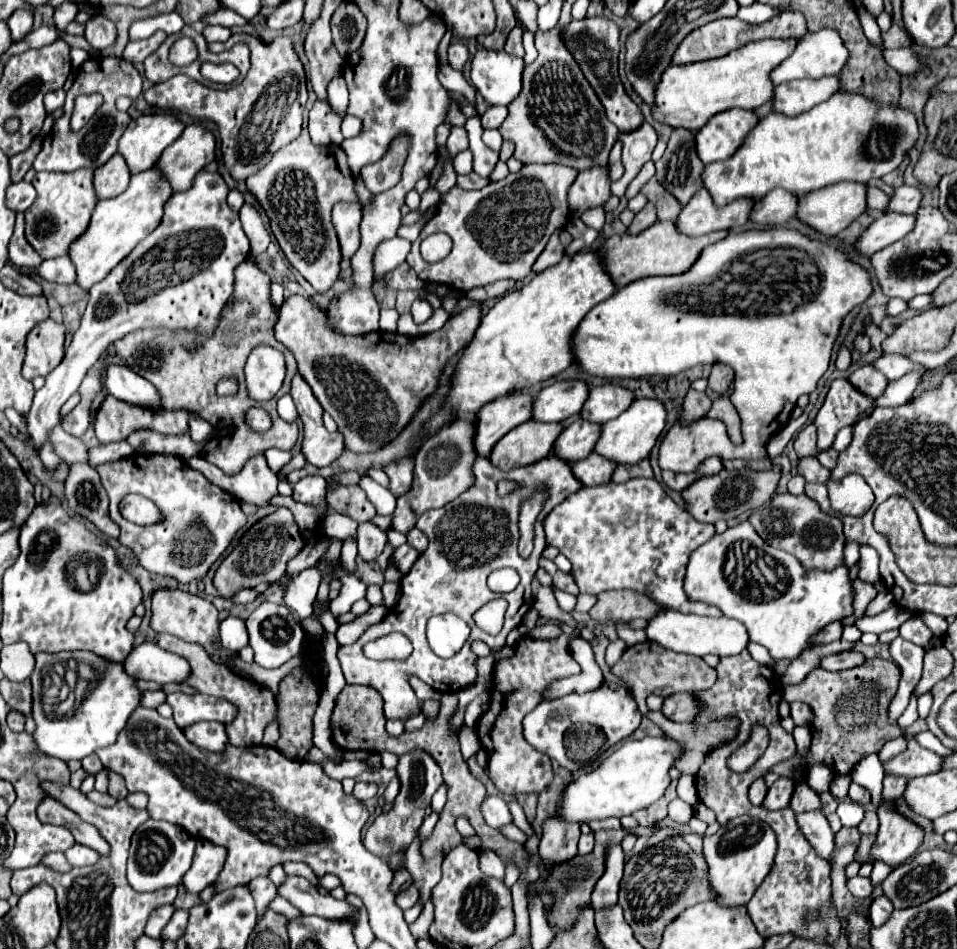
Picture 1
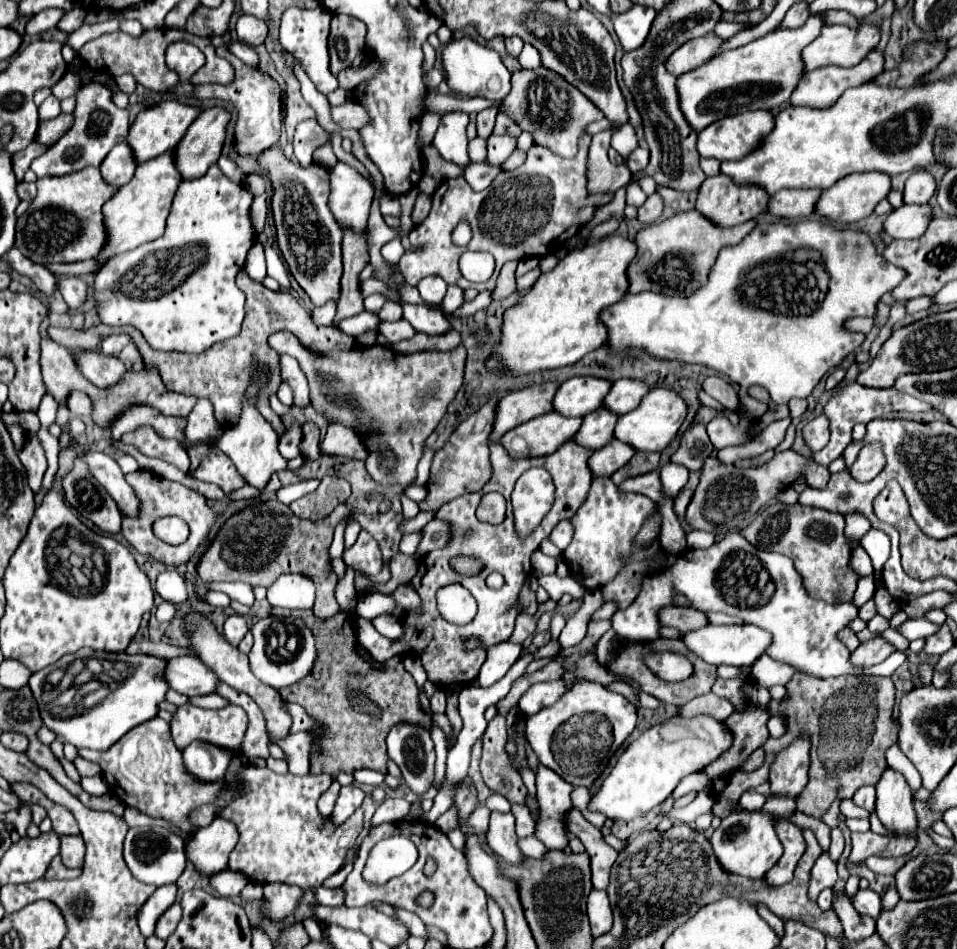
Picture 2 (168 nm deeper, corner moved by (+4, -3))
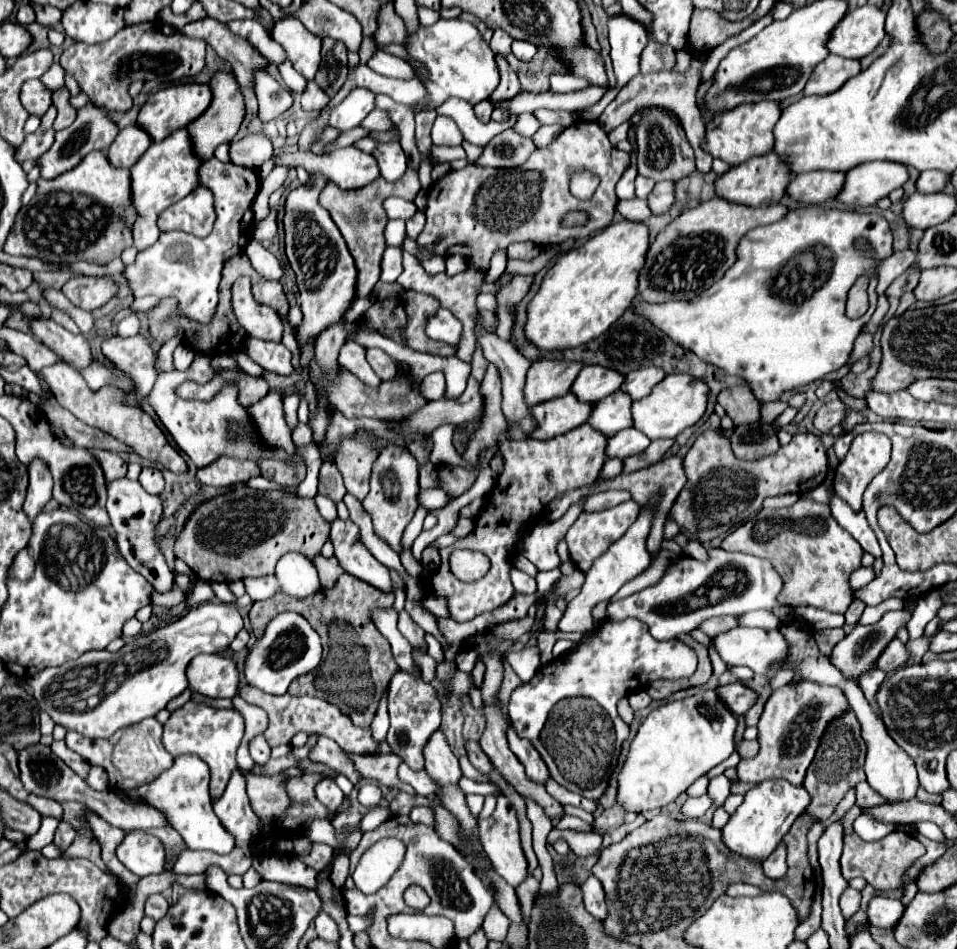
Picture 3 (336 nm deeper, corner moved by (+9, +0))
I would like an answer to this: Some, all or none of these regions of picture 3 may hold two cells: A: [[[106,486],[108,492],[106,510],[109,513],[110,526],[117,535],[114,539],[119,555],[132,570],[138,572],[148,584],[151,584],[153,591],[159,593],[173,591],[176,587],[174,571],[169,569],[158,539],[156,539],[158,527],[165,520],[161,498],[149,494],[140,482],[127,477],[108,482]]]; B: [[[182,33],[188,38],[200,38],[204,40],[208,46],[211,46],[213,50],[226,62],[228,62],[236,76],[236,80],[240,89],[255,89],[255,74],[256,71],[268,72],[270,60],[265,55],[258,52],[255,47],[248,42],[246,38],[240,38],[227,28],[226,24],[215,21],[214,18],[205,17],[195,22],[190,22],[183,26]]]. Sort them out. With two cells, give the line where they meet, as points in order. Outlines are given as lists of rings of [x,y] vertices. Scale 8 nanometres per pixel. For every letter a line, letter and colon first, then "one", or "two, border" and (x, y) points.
A: one
B: one

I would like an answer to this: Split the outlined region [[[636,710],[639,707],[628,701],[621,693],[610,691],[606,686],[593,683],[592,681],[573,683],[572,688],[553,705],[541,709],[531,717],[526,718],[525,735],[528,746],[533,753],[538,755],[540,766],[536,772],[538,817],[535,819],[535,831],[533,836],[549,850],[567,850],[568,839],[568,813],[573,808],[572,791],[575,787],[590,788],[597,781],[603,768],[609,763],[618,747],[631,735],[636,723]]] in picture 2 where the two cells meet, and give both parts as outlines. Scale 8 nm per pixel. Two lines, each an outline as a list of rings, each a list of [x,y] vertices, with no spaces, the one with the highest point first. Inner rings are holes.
[[[592,681],[573,683],[572,688],[563,696],[559,696],[556,703],[526,718],[527,744],[533,749],[533,753],[538,755],[540,763],[555,771],[564,781],[575,787],[590,788],[592,783],[597,781],[618,747],[625,742],[624,740],[635,728],[639,727],[639,723],[636,723],[636,710],[639,711],[638,706],[628,701],[621,693],[610,691],[606,686]]]
[[[540,764],[536,772],[538,817],[535,819],[535,831],[533,836],[546,846],[549,850],[567,850],[570,839],[568,839],[568,813],[573,808],[572,791],[575,786],[564,781],[552,769]]]

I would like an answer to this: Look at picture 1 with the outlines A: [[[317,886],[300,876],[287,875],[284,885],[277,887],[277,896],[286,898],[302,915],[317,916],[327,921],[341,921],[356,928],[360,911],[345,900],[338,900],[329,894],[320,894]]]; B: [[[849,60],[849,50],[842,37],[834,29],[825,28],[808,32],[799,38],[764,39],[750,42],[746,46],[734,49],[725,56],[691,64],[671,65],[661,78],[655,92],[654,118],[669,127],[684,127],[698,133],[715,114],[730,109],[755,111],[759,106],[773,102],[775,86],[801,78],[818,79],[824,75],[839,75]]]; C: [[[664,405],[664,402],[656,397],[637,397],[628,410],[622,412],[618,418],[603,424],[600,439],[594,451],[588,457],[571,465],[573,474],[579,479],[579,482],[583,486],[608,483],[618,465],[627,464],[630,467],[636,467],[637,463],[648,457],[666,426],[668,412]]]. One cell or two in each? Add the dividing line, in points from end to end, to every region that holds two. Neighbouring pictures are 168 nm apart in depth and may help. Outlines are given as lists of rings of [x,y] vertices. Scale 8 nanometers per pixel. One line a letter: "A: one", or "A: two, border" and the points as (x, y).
A: one
B: two, border (799, 39), (790, 55), (770, 74), (770, 79), (775, 85)
C: two, border (592, 451), (610, 457), (618, 464)

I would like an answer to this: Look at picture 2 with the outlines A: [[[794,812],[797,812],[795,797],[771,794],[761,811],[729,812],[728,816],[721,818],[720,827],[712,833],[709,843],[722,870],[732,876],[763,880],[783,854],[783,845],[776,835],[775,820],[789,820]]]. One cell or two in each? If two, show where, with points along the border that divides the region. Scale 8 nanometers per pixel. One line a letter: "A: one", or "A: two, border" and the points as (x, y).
A: one

